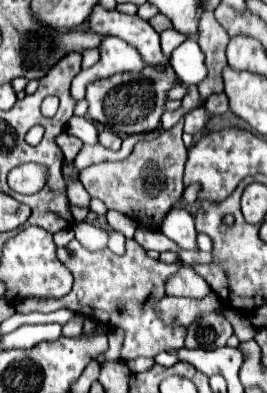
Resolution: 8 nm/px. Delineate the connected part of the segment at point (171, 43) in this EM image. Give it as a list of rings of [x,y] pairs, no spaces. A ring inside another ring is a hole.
[[[165,30],[161,32],[161,52],[169,58],[171,52],[185,40],[185,36],[181,36],[177,30]]]

